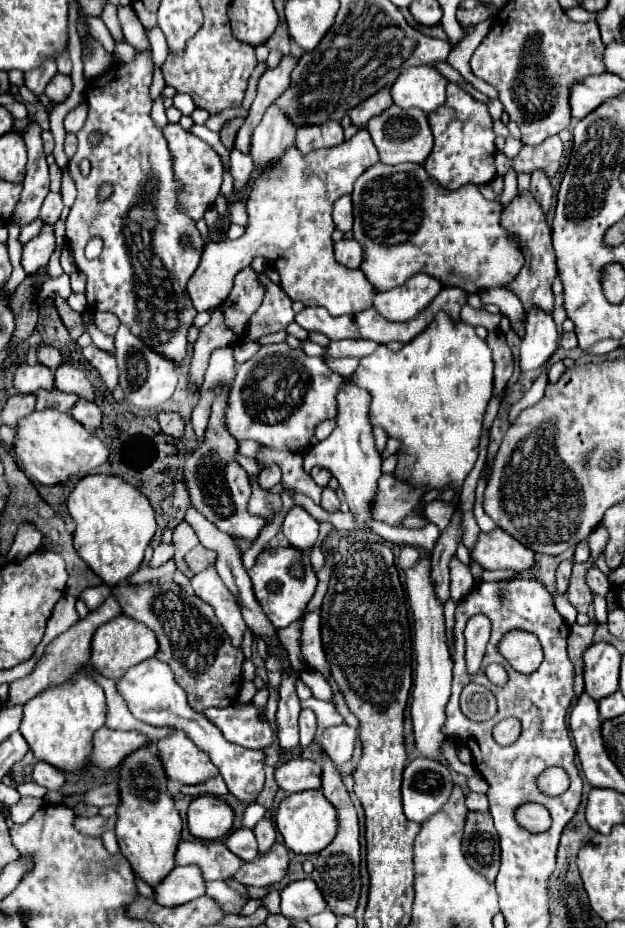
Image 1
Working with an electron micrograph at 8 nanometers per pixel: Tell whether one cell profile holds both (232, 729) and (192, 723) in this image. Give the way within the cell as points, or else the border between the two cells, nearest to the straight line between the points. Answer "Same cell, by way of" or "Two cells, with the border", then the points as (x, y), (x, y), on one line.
Two cells, with the border (202, 713), (207, 718), (207, 721), (210, 721), (222, 732), (228, 742), (248, 750), (264, 751)

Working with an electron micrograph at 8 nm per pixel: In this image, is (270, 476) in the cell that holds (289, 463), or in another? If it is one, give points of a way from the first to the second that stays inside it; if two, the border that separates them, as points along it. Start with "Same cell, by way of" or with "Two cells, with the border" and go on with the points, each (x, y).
Two cells, with the border (264, 468), (267, 468), (269, 465), (278, 465), (282, 473), (281, 482)

